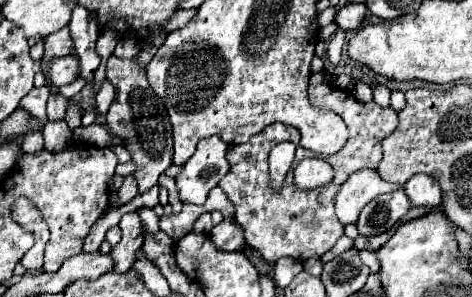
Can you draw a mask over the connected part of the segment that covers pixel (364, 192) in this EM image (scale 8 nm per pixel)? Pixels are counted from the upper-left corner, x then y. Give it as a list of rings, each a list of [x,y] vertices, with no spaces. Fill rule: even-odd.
[[[359,170],[351,174],[335,196],[337,218],[341,224],[355,222],[361,208],[383,192],[393,192],[393,184],[385,182],[377,170]]]

